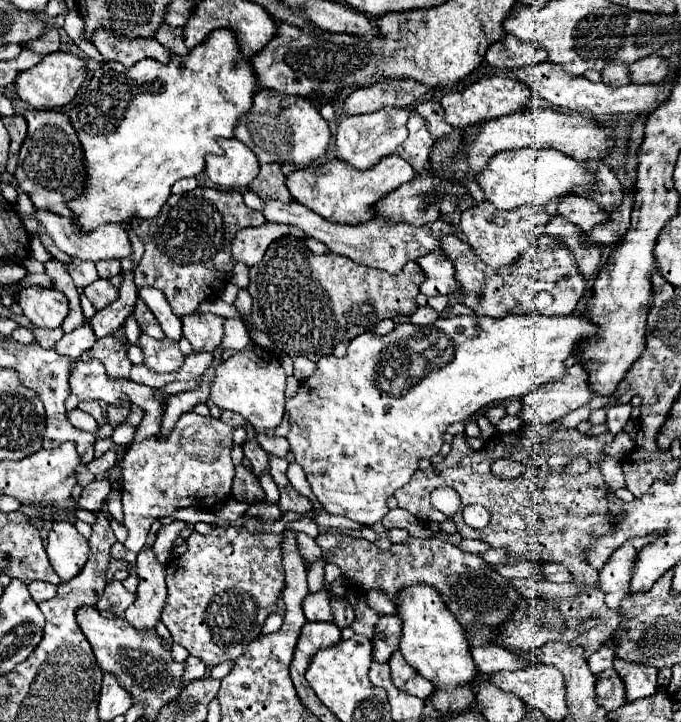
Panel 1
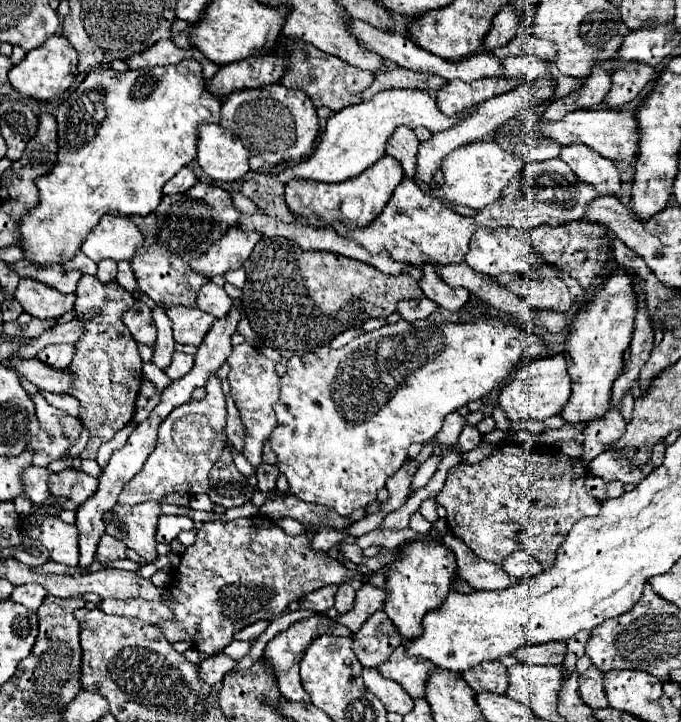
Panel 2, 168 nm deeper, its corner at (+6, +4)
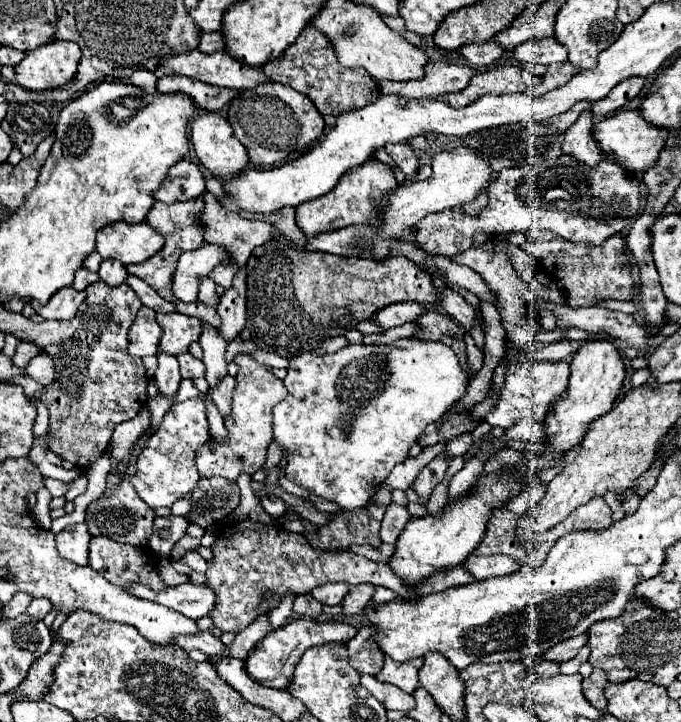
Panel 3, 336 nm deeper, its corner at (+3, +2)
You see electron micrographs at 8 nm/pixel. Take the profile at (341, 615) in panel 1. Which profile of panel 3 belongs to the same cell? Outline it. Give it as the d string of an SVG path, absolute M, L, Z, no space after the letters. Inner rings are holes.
M362 584L362 586L350 588L350 592L344 596L344 602L342 602L342 614L344 616L354 616L354 614L364 612L372 594L374 594L372 584Z

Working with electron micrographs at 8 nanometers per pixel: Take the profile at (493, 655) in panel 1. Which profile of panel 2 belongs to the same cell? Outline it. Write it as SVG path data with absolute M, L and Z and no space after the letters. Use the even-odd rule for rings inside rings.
M547 642L543 646L523 646L515 652L527 664L561 664L567 654L567 642Z

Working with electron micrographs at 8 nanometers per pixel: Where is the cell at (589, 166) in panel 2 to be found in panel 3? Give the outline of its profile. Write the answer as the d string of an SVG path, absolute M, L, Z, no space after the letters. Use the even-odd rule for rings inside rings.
M582 112L580 118L570 128L570 132L564 134L564 144L562 144L564 154L574 156L576 160L584 162L588 168L596 168L604 160L602 150L594 144L592 136L590 136L592 126L594 126L592 114Z

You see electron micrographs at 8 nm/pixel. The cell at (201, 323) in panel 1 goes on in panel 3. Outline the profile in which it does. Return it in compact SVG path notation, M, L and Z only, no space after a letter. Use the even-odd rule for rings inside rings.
M158 312L156 320L164 330L164 336L160 340L160 350L168 354L178 356L182 352L188 352L188 346L192 342L198 342L202 336L202 320L198 318L184 316L178 312L172 314Z

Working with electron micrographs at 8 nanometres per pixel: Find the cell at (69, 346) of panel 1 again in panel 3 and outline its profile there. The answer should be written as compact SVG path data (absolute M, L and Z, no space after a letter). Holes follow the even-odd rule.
M40 352L28 366L26 372L30 378L34 378L36 382L40 382L42 386L48 386L56 380L56 366L54 366L54 358L46 352Z

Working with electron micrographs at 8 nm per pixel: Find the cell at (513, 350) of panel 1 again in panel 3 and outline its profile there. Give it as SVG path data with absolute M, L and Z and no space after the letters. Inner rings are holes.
M406 338L406 340L394 340L388 344L348 344L346 348L334 352L334 354L300 354L296 358L290 360L288 364L288 374L284 378L284 386L288 390L288 396L274 406L274 440L278 442L278 446L282 448L282 454L288 460L288 466L284 470L286 478L296 482L300 488L308 490L314 496L320 496L324 500L330 500L334 504L338 504L344 510L358 510L358 508L366 508L370 498L376 492L376 486L380 486L386 476L392 472L392 468L400 462L404 462L408 458L410 446L418 442L418 438L422 436L422 432L426 430L428 424L438 422L454 402L458 402L460 398L466 396L470 378L466 374L466 370L462 368L458 356L454 354L454 350L442 342L432 342L432 340L420 340L420 338Z

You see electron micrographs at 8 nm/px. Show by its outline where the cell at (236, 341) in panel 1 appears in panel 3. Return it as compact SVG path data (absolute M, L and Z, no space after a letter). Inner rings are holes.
M210 278L202 280L202 284L200 284L198 302L206 304L206 306L212 306L212 308L216 308L216 306L218 306L218 302L220 302L220 296L218 296L218 292L216 292L216 284L214 284Z

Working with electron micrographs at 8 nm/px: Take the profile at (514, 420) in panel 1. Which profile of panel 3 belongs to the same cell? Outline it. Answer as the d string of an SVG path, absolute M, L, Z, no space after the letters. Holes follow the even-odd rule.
M460 434L458 438L452 438L446 446L446 454L450 456L462 456L472 448L472 434Z

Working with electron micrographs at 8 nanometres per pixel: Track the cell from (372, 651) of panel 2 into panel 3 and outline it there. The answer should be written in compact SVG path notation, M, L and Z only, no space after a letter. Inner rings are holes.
M362 626L358 630L358 634L348 640L348 654L350 654L350 664L360 672L360 674L378 674L384 666L384 658L386 654L382 654L382 650L378 648L378 644L374 642L376 638L376 628L370 626Z

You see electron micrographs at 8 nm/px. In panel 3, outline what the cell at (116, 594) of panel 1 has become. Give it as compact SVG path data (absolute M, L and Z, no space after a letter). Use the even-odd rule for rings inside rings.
M202 632L202 634L188 634L188 636L180 636L176 640L178 646L182 646L184 650L190 648L200 648L206 654L222 654L224 652L224 644L220 642L220 638L212 636L210 632Z

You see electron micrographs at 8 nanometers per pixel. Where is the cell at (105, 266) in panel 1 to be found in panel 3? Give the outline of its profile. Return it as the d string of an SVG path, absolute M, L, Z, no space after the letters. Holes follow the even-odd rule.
M104 260L100 264L98 276L100 280L104 280L110 286L120 286L126 280L128 272L126 272L126 266L122 266L118 260Z

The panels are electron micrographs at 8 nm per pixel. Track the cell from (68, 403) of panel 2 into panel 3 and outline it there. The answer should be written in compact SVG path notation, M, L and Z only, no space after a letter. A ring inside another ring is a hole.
M14 376L14 380L8 380L8 382L12 382L12 384L20 384L22 388L24 388L24 392L26 392L26 396L38 396L38 394L42 394L44 392L44 386L40 386L38 382L34 382L32 378L28 378L28 376Z

